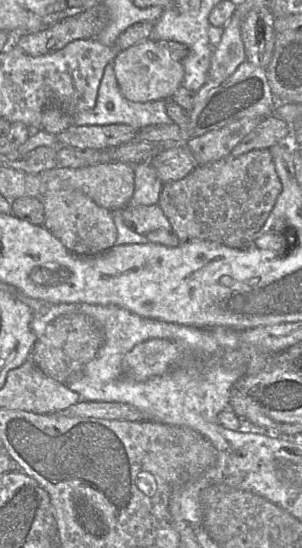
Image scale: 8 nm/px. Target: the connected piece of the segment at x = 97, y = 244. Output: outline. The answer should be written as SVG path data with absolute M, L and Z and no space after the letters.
M60 190L46 193L41 199L44 206L43 226L74 255L90 257L115 246L117 230L112 211L98 206L92 199L77 190Z

